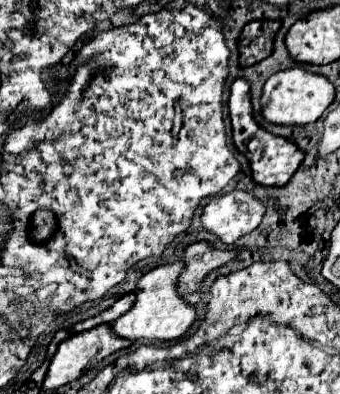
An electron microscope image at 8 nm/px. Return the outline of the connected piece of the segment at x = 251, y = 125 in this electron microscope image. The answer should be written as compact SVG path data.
M235 79L231 85L231 97L229 97L229 111L231 111L231 123L233 123L233 141L235 147L251 161L251 171L253 171L253 181L259 185L267 187L281 187L285 185L301 161L305 159L305 153L285 137L277 137L265 129L261 129L253 117L253 107L251 107L251 89L245 79Z

